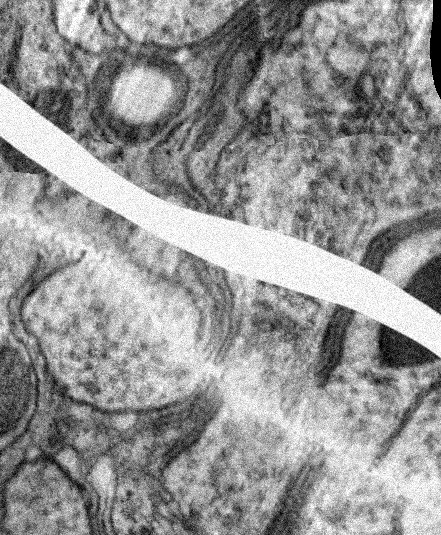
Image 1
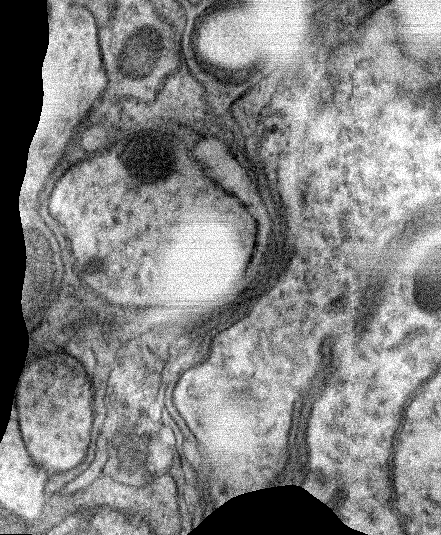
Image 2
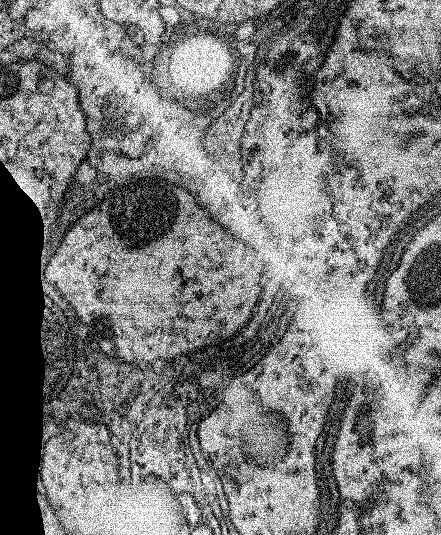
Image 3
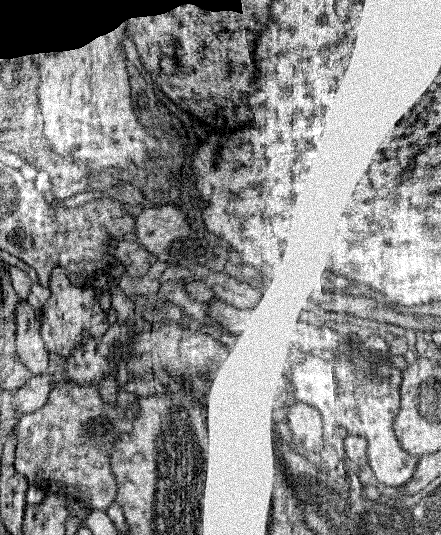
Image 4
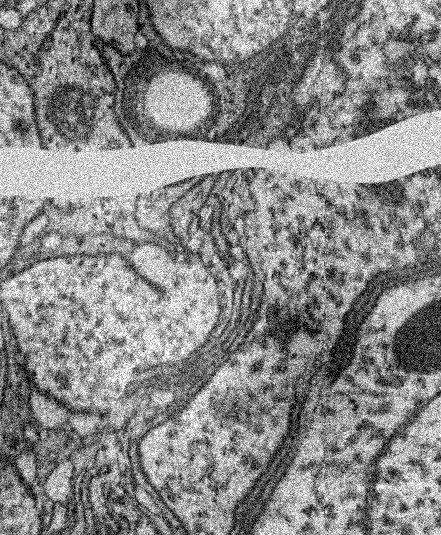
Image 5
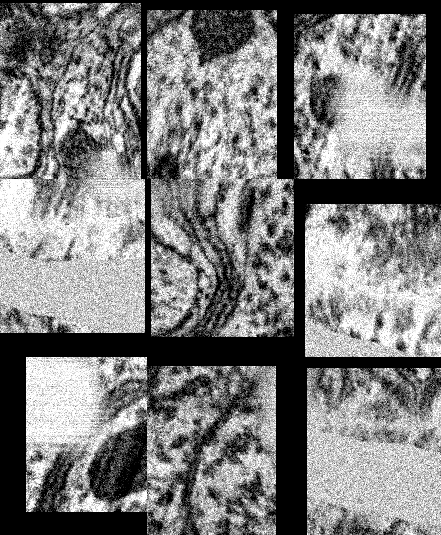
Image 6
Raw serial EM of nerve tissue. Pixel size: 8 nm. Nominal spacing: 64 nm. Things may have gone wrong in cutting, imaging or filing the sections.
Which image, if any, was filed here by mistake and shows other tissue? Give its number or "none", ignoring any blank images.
4

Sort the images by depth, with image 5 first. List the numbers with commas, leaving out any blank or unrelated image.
5, 1, 2, 6, 3

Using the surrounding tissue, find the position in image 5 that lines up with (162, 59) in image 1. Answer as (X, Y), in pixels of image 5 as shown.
(197, 69)

